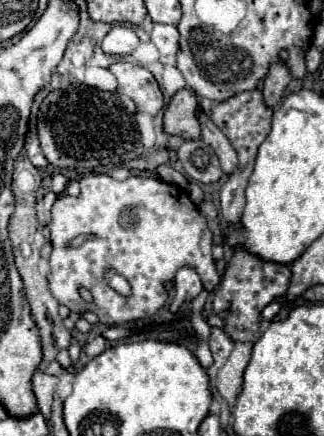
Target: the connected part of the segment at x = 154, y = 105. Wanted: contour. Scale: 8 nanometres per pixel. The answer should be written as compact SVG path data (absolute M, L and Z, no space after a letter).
M129 62L113 64L109 70L119 82L117 92L129 96L141 112L157 112L163 106L163 94L151 72Z

